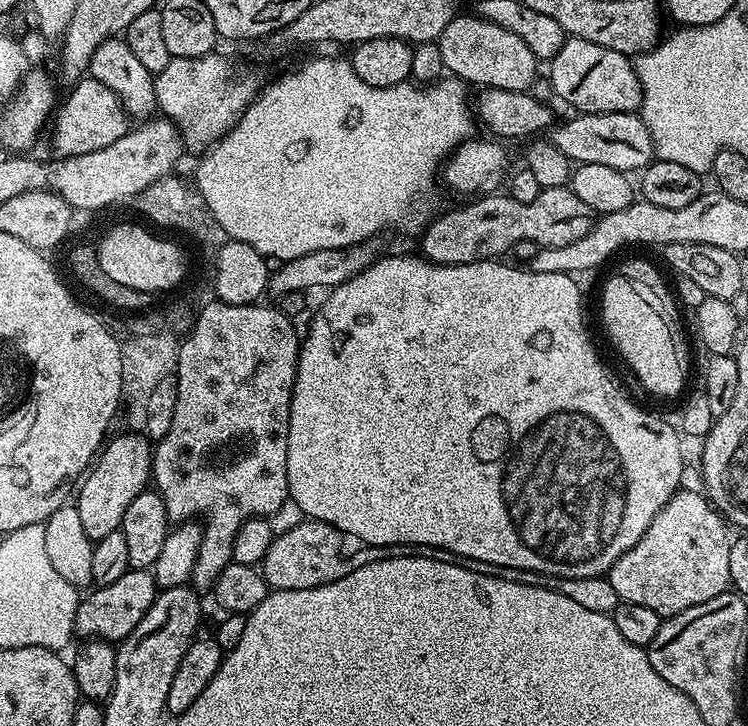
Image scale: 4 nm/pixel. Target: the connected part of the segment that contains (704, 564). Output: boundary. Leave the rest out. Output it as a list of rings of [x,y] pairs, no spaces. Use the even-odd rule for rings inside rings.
[[[684,491],[673,494],[670,502],[658,510],[642,538],[606,573],[623,603],[647,606],[661,618],[710,602],[710,598],[729,591],[732,583],[729,525],[712,507],[707,495]]]

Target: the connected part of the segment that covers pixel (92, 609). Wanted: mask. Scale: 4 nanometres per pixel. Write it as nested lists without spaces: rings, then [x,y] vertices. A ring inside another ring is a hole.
[[[133,568],[118,582],[110,582],[105,588],[93,587],[89,596],[81,599],[76,611],[75,635],[80,638],[95,638],[109,642],[119,642],[128,637],[142,622],[146,610],[150,610],[152,603],[156,601],[158,587],[151,571],[142,568]]]

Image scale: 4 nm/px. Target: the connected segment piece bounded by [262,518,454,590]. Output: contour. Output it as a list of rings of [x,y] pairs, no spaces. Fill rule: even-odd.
[[[305,518],[300,525],[280,535],[273,535],[270,550],[266,550],[262,561],[264,580],[272,590],[306,590],[314,586],[326,586],[354,574],[370,562],[386,558],[434,558],[434,562],[453,562],[451,552],[422,546],[421,544],[390,544],[387,548],[377,544],[367,544],[354,534],[338,530],[321,520]]]

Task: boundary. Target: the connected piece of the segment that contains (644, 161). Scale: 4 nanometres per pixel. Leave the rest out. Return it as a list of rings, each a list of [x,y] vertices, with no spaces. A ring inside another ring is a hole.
[[[586,112],[573,117],[565,124],[557,123],[550,132],[550,143],[562,150],[568,160],[576,164],[610,166],[629,174],[639,173],[652,163],[654,149],[643,116],[636,112]]]

